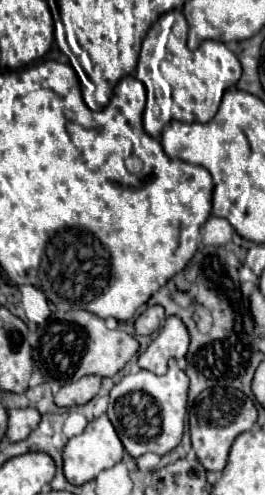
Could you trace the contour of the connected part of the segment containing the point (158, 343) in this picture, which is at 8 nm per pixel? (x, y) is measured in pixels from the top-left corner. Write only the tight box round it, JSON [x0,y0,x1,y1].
[137,316,189,374]

